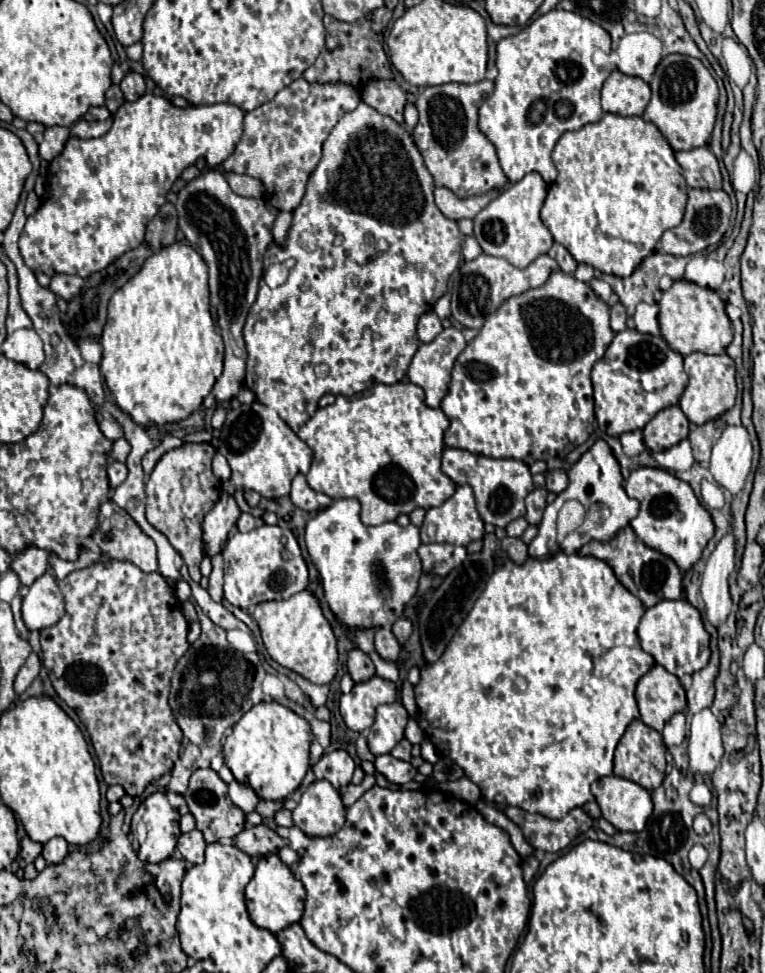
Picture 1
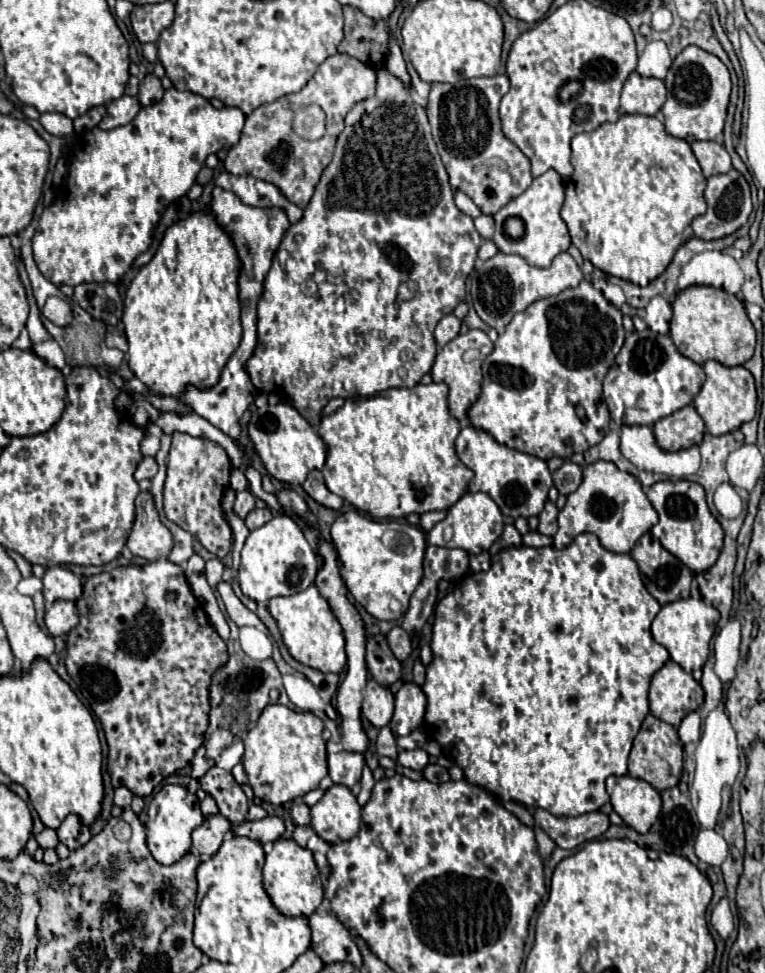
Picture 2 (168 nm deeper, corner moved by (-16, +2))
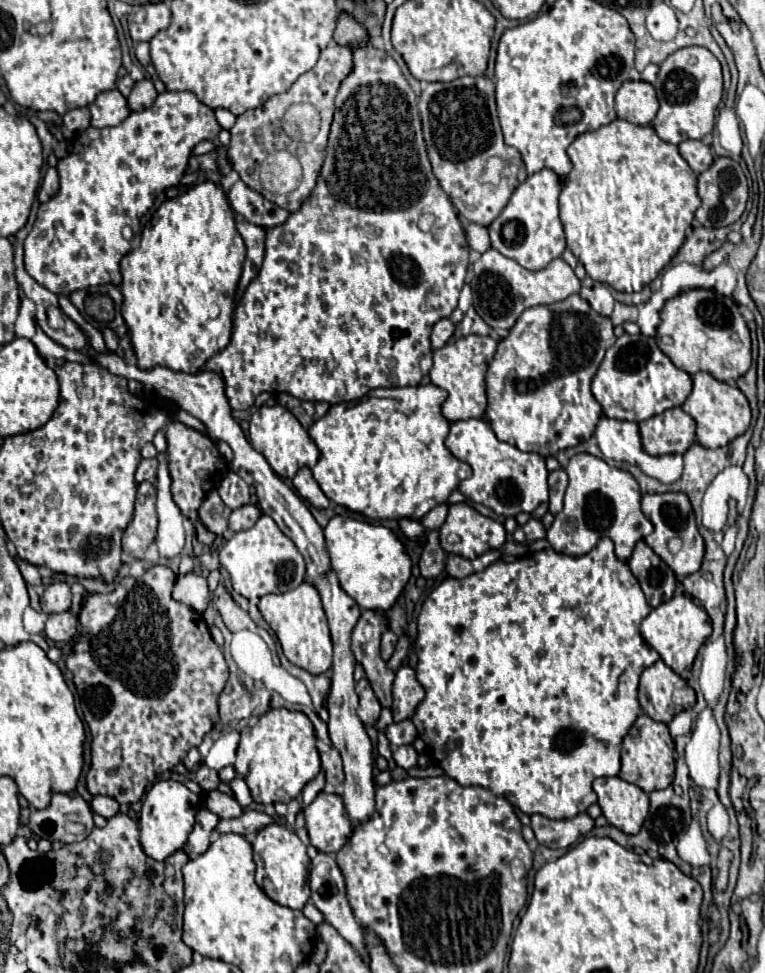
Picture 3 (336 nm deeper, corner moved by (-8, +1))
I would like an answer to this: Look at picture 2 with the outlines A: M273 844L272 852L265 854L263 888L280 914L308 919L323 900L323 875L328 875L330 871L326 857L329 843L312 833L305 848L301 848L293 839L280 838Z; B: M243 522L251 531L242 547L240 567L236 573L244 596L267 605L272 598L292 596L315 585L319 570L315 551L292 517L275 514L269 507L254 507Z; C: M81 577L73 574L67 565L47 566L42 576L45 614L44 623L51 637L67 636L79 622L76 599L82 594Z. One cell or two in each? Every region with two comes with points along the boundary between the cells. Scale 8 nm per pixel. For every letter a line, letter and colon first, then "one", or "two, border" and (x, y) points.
A: two, border (307, 846), (318, 870), (323, 874)
B: two, border (274, 513), (268, 521), (250, 530)
C: two, border (75, 601), (72, 599), (55, 599), (45, 603)

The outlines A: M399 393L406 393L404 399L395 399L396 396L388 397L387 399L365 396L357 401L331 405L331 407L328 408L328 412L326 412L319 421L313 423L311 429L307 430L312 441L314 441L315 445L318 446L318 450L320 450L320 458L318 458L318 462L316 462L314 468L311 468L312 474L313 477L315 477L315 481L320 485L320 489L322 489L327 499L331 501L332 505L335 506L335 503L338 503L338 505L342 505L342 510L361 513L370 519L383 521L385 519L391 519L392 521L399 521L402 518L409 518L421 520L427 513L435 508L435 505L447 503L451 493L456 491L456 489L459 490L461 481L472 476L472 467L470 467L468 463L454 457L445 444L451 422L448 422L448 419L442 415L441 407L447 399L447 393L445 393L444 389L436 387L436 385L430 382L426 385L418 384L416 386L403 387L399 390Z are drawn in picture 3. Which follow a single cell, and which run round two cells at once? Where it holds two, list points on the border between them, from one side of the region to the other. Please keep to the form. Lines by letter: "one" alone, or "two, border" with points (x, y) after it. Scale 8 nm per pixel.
A: one

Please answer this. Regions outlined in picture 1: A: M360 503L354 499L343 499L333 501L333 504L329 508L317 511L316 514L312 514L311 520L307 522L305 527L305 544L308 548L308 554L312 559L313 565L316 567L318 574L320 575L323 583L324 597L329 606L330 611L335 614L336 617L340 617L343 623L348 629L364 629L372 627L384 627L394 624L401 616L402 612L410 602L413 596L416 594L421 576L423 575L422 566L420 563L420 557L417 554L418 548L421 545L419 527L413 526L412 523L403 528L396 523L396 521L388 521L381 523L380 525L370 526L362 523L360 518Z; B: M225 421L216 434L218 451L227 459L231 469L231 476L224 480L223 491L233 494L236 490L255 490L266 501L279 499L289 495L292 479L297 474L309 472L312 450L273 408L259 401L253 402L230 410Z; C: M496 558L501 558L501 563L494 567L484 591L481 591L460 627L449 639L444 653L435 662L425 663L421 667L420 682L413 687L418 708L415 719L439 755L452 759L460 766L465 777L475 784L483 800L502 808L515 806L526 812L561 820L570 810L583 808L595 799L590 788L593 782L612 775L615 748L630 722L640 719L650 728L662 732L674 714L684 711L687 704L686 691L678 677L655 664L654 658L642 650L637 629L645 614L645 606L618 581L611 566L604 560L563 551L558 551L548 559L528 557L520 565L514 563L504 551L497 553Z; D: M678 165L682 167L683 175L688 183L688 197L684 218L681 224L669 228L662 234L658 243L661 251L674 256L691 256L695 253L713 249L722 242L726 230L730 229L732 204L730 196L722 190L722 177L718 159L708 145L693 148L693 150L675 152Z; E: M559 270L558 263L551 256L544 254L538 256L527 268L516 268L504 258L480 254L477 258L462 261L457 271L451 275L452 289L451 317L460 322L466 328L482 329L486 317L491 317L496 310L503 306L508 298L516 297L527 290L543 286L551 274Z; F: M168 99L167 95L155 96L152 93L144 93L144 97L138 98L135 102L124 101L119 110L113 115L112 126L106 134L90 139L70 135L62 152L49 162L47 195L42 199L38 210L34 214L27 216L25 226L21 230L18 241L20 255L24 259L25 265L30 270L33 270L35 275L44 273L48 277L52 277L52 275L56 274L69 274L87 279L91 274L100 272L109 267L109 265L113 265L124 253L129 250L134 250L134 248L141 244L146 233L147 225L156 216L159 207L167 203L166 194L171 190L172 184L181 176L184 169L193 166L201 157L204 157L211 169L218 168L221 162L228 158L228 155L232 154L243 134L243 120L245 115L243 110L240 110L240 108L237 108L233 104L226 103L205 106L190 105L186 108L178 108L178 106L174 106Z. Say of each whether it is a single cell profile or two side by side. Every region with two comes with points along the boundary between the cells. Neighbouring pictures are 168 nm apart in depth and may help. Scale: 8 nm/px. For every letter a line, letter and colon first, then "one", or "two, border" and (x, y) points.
A: one
B: one
C: two, border (655, 664), (635, 685), (634, 696), (639, 718)
D: two, border (689, 188), (705, 188), (721, 189)
E: one
F: one

